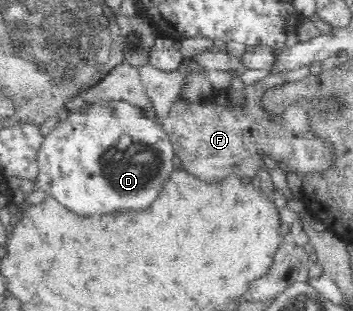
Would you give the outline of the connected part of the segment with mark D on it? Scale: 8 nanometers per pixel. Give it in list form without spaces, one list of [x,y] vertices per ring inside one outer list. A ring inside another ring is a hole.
[[[99,101],[59,121],[54,130],[45,135],[36,156],[37,186],[48,196],[58,200],[68,210],[85,217],[122,209],[141,209],[157,197],[163,180],[171,174],[173,147],[169,135],[156,119],[145,118],[135,105],[123,101]]]

